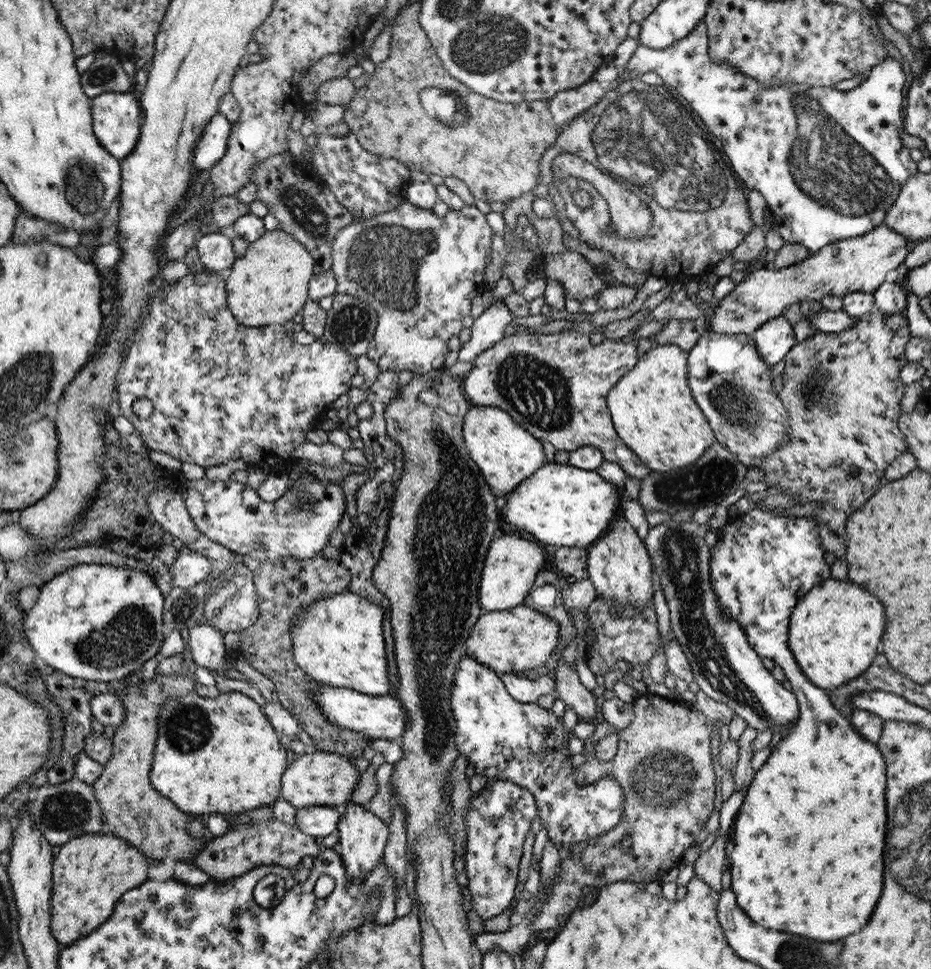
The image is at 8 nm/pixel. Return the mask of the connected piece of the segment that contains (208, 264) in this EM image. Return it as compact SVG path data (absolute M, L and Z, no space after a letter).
M220 231L201 234L195 245L199 260L208 272L220 274L220 270L235 264L232 238L228 234L220 234Z

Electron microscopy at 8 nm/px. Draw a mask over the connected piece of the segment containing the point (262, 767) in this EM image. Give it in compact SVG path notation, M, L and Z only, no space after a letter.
M238 691L217 693L216 698L190 693L166 699L165 706L158 713L161 716L158 718L158 740L151 779L153 787L172 800L178 809L198 816L220 813L228 817L272 806L272 802L280 796L280 778L288 768L288 754L278 742L273 724L266 720L252 698Z

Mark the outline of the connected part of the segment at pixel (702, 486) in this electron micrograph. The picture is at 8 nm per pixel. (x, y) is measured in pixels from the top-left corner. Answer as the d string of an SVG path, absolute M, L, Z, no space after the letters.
M715 441L693 464L672 471L650 471L641 480L637 501L644 510L660 510L674 514L678 510L692 510L704 506L718 506L745 483L746 465L724 445Z

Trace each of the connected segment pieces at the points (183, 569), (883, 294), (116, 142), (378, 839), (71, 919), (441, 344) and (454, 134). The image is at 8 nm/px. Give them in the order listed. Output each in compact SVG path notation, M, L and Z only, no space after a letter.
M180 552L176 561L169 566L169 573L172 576L171 582L174 587L181 589L192 588L203 581L210 571L212 564L208 558L204 558L198 552Z
M892 271L885 282L873 293L875 308L886 316L894 314L906 314L907 295L903 286L898 284L897 272Z
M104 92L94 97L93 131L101 144L118 159L126 158L136 150L143 125L141 104L132 93Z
M351 803L342 809L343 812L339 813L340 820L337 830L345 871L349 874L350 882L364 881L363 878L367 878L367 873L377 868L382 856L384 856L388 844L389 828L380 817L370 812L365 805Z
M88 833L61 845L54 859L52 931L60 944L68 946L88 936L113 915L118 898L148 878L148 862L134 845L111 833Z
M403 202L398 208L393 211L383 212L381 215L365 218L356 221L356 223L342 228L338 231L336 242L333 243L333 267L330 269L335 275L337 281L337 288L335 295L346 294L361 298L362 301L367 302L368 306L372 306L377 313L377 326L374 337L367 346L367 356L378 364L379 368L384 371L410 370L415 374L428 373L444 367L444 359L450 352L448 350L448 340L452 336L459 335L463 330L462 321L466 316L471 315L470 306L472 300L477 296L481 296L488 291L486 282L483 282L484 274L486 272L486 260L490 258L492 250L492 234L494 231L488 224L488 219L478 207L475 205L464 205L457 211L449 210L443 218L437 216L433 209L425 209L412 204L411 202Z
M420 2L407 5L389 23L392 34L389 56L385 62L376 63L374 74L366 85L356 89L354 99L344 112L344 123L349 124L360 143L371 153L380 158L385 155L398 159L408 168L428 175L459 178L468 185L476 200L489 204L506 202L530 192L540 180L538 164L542 155L558 138L549 101L503 103L472 91L450 76L419 23L420 6Z

